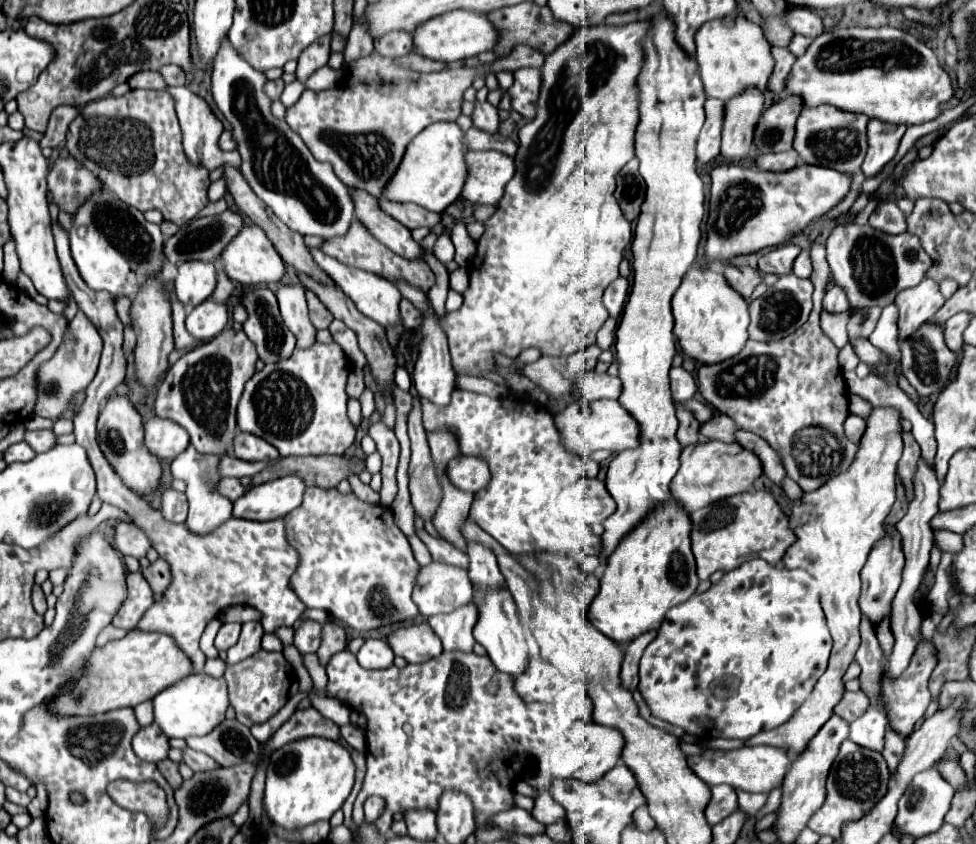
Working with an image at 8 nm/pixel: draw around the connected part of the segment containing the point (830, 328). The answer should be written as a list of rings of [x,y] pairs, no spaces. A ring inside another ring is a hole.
[[[822,312],[820,326],[822,326],[824,334],[826,334],[838,348],[844,348],[844,346],[848,344],[848,332],[846,332],[848,320],[850,320],[848,314],[828,314],[828,312]]]

